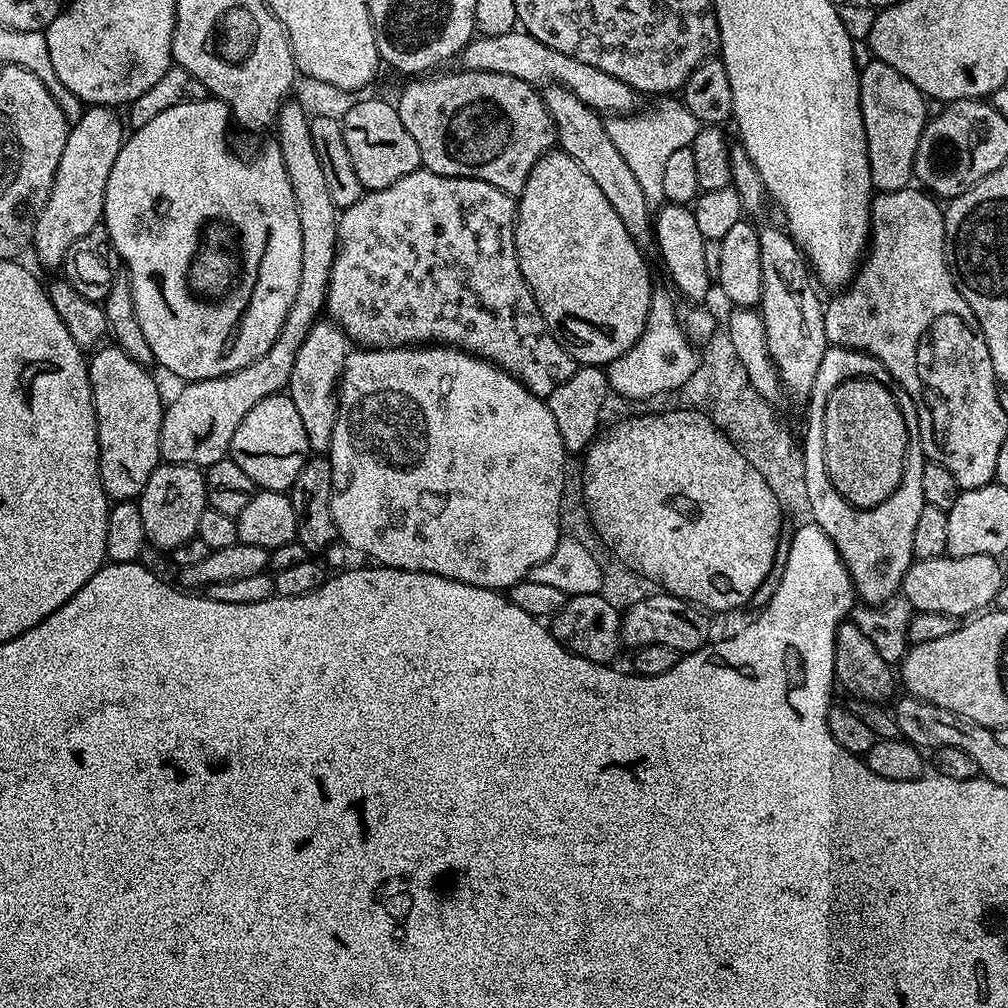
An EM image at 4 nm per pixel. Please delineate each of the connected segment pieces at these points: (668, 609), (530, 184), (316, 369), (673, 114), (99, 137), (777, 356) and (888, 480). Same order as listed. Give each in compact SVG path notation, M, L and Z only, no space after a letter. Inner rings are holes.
M653 594L623 613L620 639L627 647L629 644L629 649L632 650L645 648L647 644L661 644L670 646L681 654L697 652L710 640L707 618L709 619L697 605L690 604L687 600L679 600L676 596L667 594Z
M562 150L547 152L536 163L534 170L530 170L530 174L526 178L526 186L518 197L516 206L516 253L518 254L518 266L522 270L522 278L526 278L530 290L534 294L534 302L538 302L538 310L542 314L546 326L554 334L556 341L575 358L577 365L607 366L612 364L622 354L626 354L638 342L638 338L642 338L654 295L652 276L648 273L647 262L644 261L643 254L645 253L630 236L626 226L622 226L622 218L618 218L614 206L610 206L610 202L606 202L606 194L602 194L602 190L598 190L594 178L590 178L590 174L586 174L586 170L582 170L582 166L578 166L578 162L574 162L574 158L570 158Z
M317 322L310 334L306 334L302 346L298 346L298 356L294 358L294 370L290 370L290 382L286 389L286 395L292 399L298 415L302 417L309 449L316 454L327 453L332 446L338 418L340 375L344 372L344 360L350 351L347 334L334 322L327 323Z
M660 98L656 108L649 112L643 110L635 114L616 114L607 121L610 142L618 146L618 154L626 158L626 166L634 173L638 186L642 186L642 194L646 196L649 206L660 206L665 203L662 190L662 174L666 162L674 154L674 150L689 147L702 127L698 118L686 110L686 106L676 98Z
M88 106L78 119L69 127L66 138L66 150L62 150L62 162L58 162L56 178L48 190L48 200L36 217L36 226L32 229L31 247L36 248L36 256L48 268L59 269L64 263L66 250L74 246L82 234L90 234L101 223L104 215L104 199L106 198L106 182L110 178L110 170L114 170L114 162L118 158L121 146L126 139L126 124L115 116L108 106Z
M772 224L761 227L758 255L762 261L762 294L758 311L764 320L768 353L776 364L781 385L804 398L814 384L814 374L818 374L818 362L822 362L822 354L830 346L824 329L822 300L812 289L814 280L804 254L787 231L779 232Z
M852 377L844 383L840 383L838 387L831 392L830 398L827 399L823 412L823 460L827 468L827 476L831 480L831 484L838 490L841 497L849 504L856 508L873 508L880 505L886 500L897 488L898 482L904 473L905 454L908 451L908 435L906 434L905 420L903 409L897 406L891 389L881 381L873 380L871 377Z

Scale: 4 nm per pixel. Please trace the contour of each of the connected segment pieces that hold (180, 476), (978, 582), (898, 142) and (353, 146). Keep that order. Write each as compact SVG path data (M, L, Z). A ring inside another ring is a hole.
M161 462L150 474L150 482L138 498L142 526L146 526L147 543L161 550L182 546L182 542L193 539L198 530L198 518L202 518L208 507L204 472L194 464L166 464Z
M945 554L925 560L917 559L904 575L903 599L907 600L916 612L937 612L957 618L968 618L973 614L983 613L992 604L994 594L998 594L998 590L1006 583L1000 562L997 557L986 554Z
M871 59L860 73L860 109L867 134L872 185L877 191L893 192L907 187L915 173L917 144L927 124L925 96L892 66Z
M360 100L345 116L342 116L346 150L350 150L350 162L358 182L365 190L377 192L388 188L398 178L417 171L421 167L418 145L410 138L402 118L396 112L395 103L384 100Z

